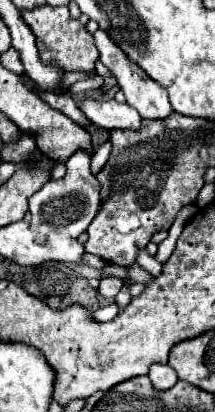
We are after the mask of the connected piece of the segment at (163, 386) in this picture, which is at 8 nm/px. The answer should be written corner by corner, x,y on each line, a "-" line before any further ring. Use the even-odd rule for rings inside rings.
153,364
149,370
149,378
157,390
169,390
177,382
177,374
167,364

